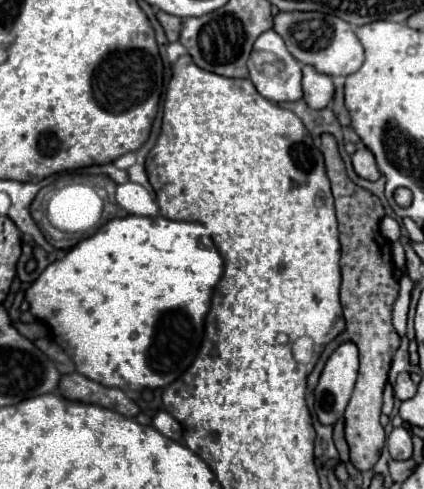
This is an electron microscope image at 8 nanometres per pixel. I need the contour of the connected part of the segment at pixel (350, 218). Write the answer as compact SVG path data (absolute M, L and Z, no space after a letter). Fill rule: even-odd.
M322 135L320 151L324 155L324 165L328 179L332 183L332 195L336 205L336 219L340 231L340 269L342 269L342 287L340 303L344 309L346 329L336 337L334 345L342 341L354 341L360 349L360 371L358 381L346 409L346 439L350 445L350 459L360 471L372 469L380 459L384 447L384 429L380 425L380 407L382 407L382 389L388 379L388 369L392 355L400 347L400 335L392 327L392 305L398 297L398 281L392 275L390 243L380 235L378 223L384 217L384 209L376 195L354 185L344 169L340 159L336 139L332 135Z

